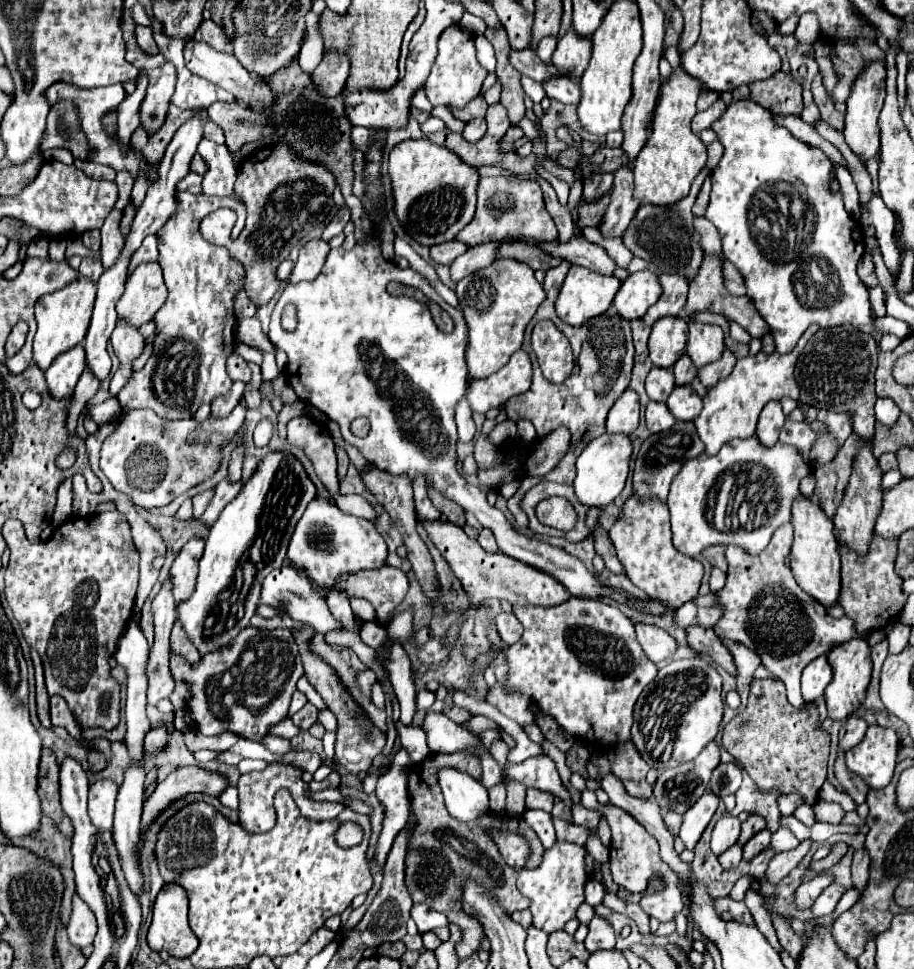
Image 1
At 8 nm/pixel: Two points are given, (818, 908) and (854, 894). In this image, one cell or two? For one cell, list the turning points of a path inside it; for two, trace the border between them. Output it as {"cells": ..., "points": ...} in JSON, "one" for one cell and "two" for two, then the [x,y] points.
{"cells":"two","points":[[833,914],[836,905],[841,901],[842,895],[844,895],[844,893],[847,891]]}

